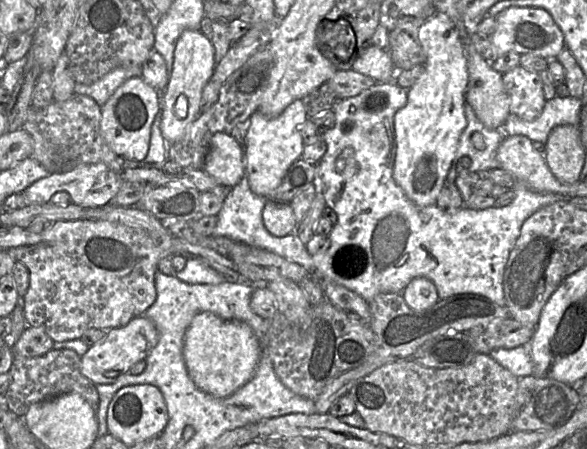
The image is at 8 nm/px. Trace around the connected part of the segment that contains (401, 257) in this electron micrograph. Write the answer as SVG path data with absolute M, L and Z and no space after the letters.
M379 82L354 97L338 101L333 107L335 125L320 134L326 142L327 150L316 164L317 178L313 182L317 193L323 193L327 207L333 209L338 216L329 234L329 249L323 255L310 255L306 244L294 233L276 237L268 232L263 224L262 211L269 200L251 190L246 175L228 190L223 207L216 216L217 224L212 236L228 237L278 254L300 264L312 275L321 275L357 293L366 302L379 294L402 294L412 279L425 277L434 283L440 300L458 294L477 294L499 306L506 306L503 291L504 271L522 224L540 208L567 198L557 193L538 192L524 184L515 183L514 199L504 207L492 206L483 210L462 207L456 211L445 211L437 204L416 205L393 178L396 154L394 115L406 103L405 88L394 82Z

